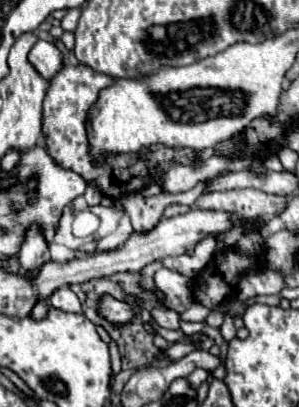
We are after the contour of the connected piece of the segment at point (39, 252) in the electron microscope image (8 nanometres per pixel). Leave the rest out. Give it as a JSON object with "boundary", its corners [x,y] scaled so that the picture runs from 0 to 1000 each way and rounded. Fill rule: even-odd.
{"boundary":[[[104,558],[84,577],[84,597],[64,617],[70,661],[77,661],[77,671],[117,671],[117,661],[130,661],[130,651],[151,651],[157,641],[171,641],[157,592],[144,587],[144,577],[124,558]]]}

